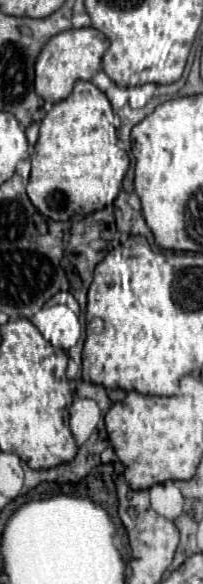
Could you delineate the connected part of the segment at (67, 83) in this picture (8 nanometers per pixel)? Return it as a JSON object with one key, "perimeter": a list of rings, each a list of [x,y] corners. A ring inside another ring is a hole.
{"perimeter":[[[95,28],[65,30],[53,36],[35,62],[35,92],[45,102],[65,100],[77,80],[91,80],[101,70],[101,58],[109,48],[109,40]]]}

